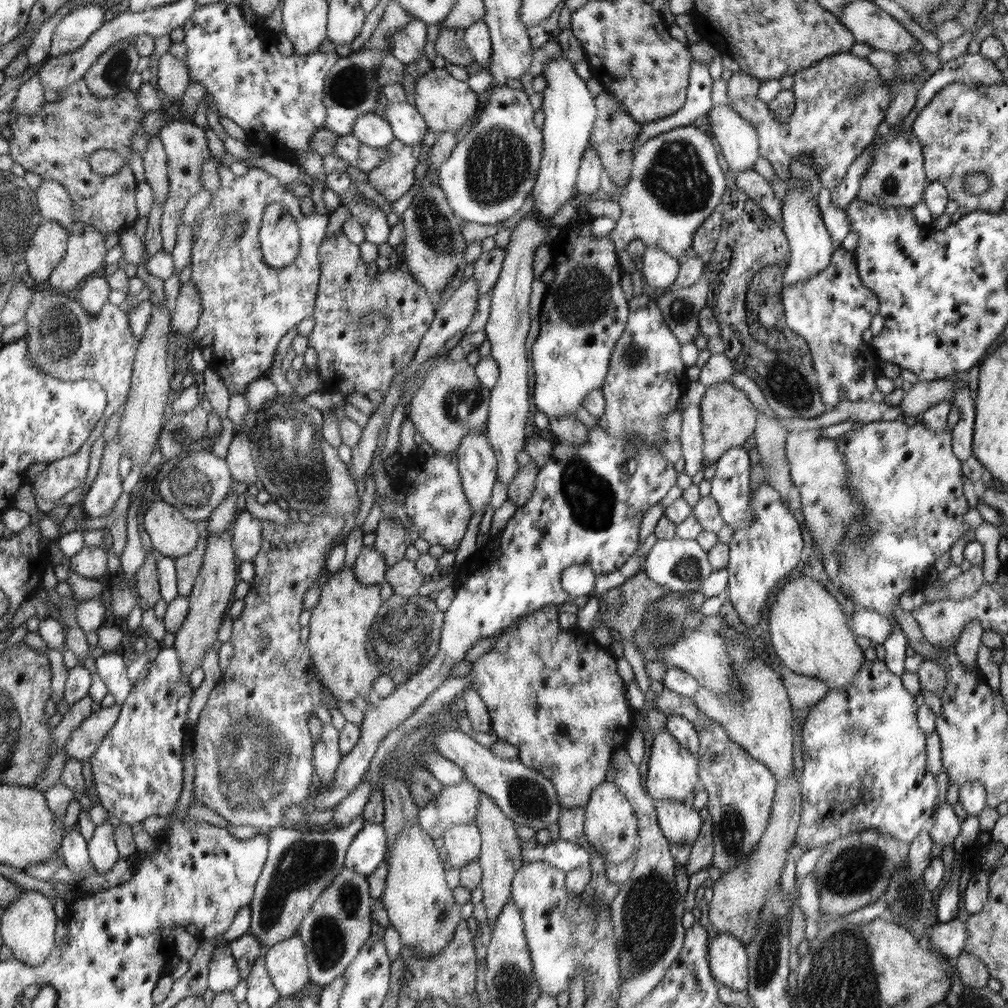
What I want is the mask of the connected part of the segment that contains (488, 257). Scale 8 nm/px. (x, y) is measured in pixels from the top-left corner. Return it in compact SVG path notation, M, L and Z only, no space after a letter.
M494 247L484 251L473 263L473 279L479 284L479 294L484 294L497 283L502 271L505 249Z

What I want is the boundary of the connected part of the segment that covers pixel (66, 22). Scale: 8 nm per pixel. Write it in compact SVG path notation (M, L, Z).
M88 5L75 8L60 21L52 34L51 57L72 53L84 46L88 38L105 22L106 8Z

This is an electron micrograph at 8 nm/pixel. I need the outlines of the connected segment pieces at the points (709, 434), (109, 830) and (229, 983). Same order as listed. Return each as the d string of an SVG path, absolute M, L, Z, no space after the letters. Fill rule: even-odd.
M719 382L707 386L700 401L701 421L703 426L703 459L716 464L727 450L744 446L744 442L755 434L756 407L747 393L734 383Z
M113 821L96 825L87 844L91 865L98 873L110 870L121 858L113 837Z
M223 947L213 951L211 962L208 964L208 989L216 993L233 992L242 981L240 969L232 957L230 948Z

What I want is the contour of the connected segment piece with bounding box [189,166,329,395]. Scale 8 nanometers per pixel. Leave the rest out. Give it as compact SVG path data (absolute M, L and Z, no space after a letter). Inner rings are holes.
M253 167L241 177L236 176L230 186L220 186L212 193L212 203L202 211L197 227L190 227L193 232L190 268L191 280L201 294L202 314L198 326L189 337L193 347L199 348L198 342L203 336L214 335L211 346L214 347L212 363L214 371L222 378L229 394L245 394L246 387L255 380L268 377L268 370L274 362L280 339L296 327L304 318L314 313L316 284L320 276L319 248L326 234L329 217L318 214L304 214L301 200L290 189L263 168ZM270 203L280 203L294 217L300 235L299 252L295 261L288 267L271 268L262 253L262 242L259 232L262 230L263 212Z

